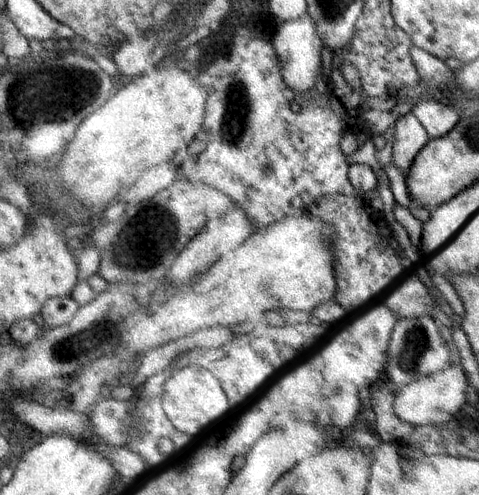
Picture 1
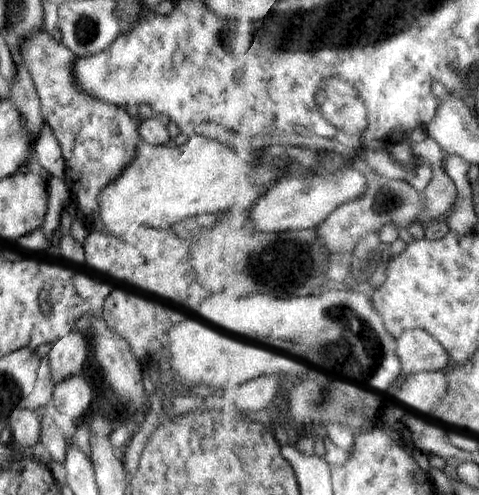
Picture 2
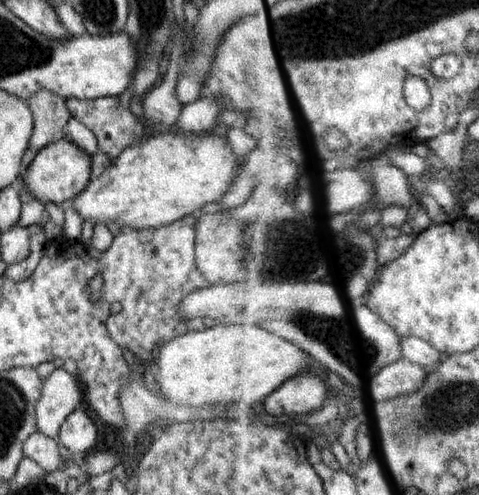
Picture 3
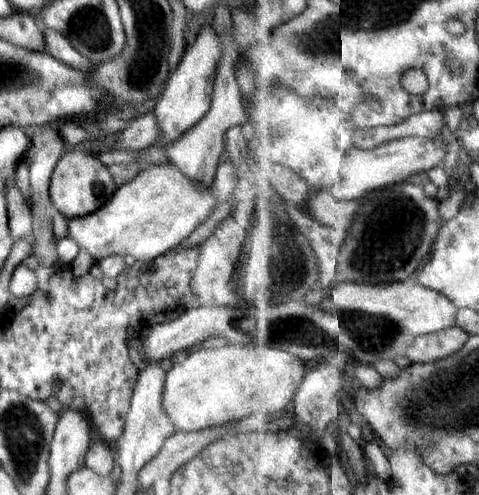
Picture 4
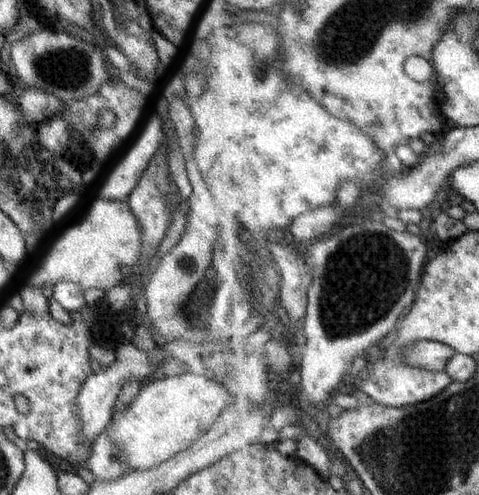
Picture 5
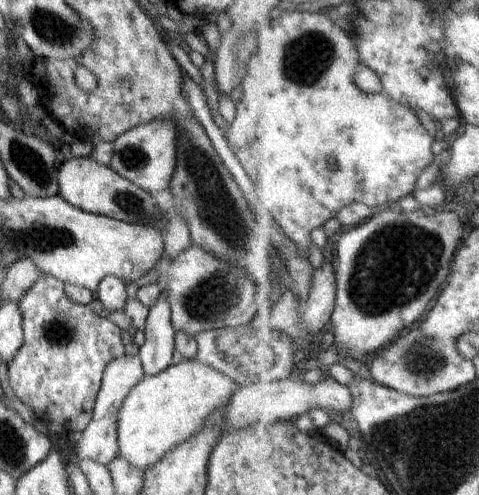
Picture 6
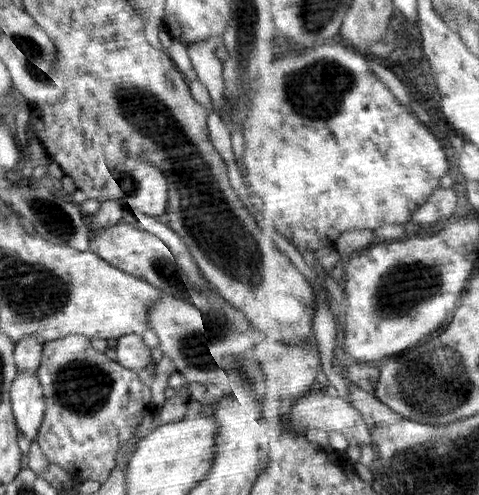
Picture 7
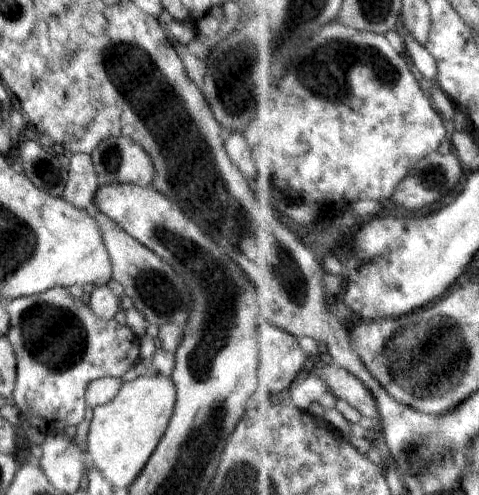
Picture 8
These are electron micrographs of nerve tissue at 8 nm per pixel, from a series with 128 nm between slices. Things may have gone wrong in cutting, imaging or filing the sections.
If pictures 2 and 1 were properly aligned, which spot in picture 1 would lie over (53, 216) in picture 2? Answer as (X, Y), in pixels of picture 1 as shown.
(389, 192)

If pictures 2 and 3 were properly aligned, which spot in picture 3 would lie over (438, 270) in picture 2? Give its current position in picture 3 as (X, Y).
(429, 273)

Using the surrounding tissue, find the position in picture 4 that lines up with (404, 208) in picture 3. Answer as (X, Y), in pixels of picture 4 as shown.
(441, 180)

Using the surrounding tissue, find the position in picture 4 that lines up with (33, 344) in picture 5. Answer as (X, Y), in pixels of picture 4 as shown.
(70, 321)

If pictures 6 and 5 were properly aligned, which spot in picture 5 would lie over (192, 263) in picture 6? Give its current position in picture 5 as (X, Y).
(159, 275)

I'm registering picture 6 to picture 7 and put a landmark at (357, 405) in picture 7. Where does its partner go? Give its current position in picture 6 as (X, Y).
(349, 378)

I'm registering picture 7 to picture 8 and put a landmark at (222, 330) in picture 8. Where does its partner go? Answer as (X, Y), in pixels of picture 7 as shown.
(230, 359)

